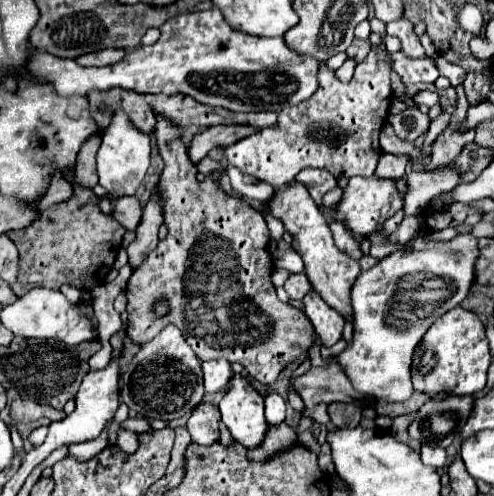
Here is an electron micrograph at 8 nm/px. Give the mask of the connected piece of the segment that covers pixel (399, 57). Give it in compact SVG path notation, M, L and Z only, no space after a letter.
M398 52L398 54L392 54L392 68L400 74L400 78L406 84L408 82L434 84L434 80L438 78L438 70L432 58L412 60L412 58L406 58L402 52Z

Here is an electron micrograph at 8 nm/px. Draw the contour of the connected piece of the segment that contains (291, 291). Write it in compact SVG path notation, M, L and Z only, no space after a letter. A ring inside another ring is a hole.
M290 274L288 280L284 282L284 290L288 292L288 296L292 300L302 300L304 294L312 290L312 286L310 286L306 274Z

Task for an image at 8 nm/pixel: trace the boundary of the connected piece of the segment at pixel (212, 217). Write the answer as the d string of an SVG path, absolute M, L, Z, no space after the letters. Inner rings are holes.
M158 118L156 140L166 166L160 182L156 184L156 192L160 196L160 204L164 204L164 224L168 234L158 242L146 262L142 262L128 280L128 338L134 344L144 344L168 324L176 324L200 360L226 358L228 362L238 362L254 380L270 384L278 378L286 364L294 362L312 348L316 332L300 308L284 304L276 298L276 290L270 282L272 258L266 250L270 242L270 230L264 216L248 202L236 200L222 192L212 180L198 182L196 164L192 164L186 156L188 150L180 142L180 134L182 130L172 126L168 120ZM162 296L166 296L170 302L170 314L156 318L150 308Z

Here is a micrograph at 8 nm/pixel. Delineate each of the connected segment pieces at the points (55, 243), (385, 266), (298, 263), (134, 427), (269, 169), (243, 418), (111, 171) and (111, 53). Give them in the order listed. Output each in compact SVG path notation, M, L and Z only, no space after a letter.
M66 170L64 178L73 187L70 200L46 208L28 228L8 232L20 252L20 272L12 290L16 296L24 296L32 288L60 290L64 284L70 284L82 292L82 302L92 304L90 290L102 284L114 266L126 228L100 212L96 194L74 182L74 170Z
M458 236L454 238L452 242L424 242L422 238L414 242L412 248L406 248L406 250L398 250L398 252L392 252L390 256L382 258L380 264L376 264L374 268L366 270L360 274L360 318L354 318L354 334L352 334L352 342L348 342L348 346L338 354L338 364L344 366L344 372L346 376L350 378L352 386L356 388L356 392L360 394L366 394L366 396L372 396L374 400L386 400L386 402L404 402L408 400L412 394L414 394L414 388L412 388L412 376L410 376L410 366L412 366L412 354L414 354L414 348L418 346L418 342L422 340L422 336L426 334L426 330L438 320L438 314L444 316L448 310L452 310L454 306L458 306L470 286L472 286L472 280L474 280L474 260L478 256L478 240L474 236Z
M292 248L278 250L274 256L274 264L276 264L276 268L284 268L288 272L304 272L302 258Z
M128 418L126 422L120 424L120 428L128 428L128 430L138 432L138 434L140 434L140 432L150 432L150 430L152 430L144 418Z
M382 44L372 48L368 58L356 66L348 84L338 82L334 72L322 64L316 92L308 100L284 108L274 126L262 128L258 134L226 146L224 162L274 188L294 182L304 168L322 168L334 178L372 176L380 158L378 134L386 122L392 100L388 72L390 66L386 64L386 50Z
M232 376L232 384L218 408L234 440L246 448L256 448L262 442L264 432L268 430L268 422L264 418L264 396L248 382L246 376Z
M118 110L110 122L110 126L102 134L102 146L96 154L98 162L98 184L114 198L132 196L136 188L142 184L144 174L150 166L150 136L132 128L130 118Z
M106 48L106 50L100 50L100 52L78 56L76 62L80 66L110 66L110 64L120 62L122 58L124 58L124 50L120 50L120 48Z

